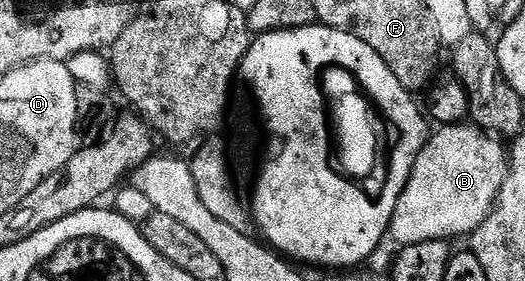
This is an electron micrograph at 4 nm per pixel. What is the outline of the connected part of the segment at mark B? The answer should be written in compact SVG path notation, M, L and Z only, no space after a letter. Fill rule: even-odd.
M474 123L445 125L436 130L436 133L434 130L428 136L421 155L417 155L417 163L409 175L409 183L405 183L405 191L401 191L401 199L397 199L397 207L393 211L389 237L399 247L426 241L447 241L451 237L466 238L477 227L481 227L481 223L485 223L485 219L495 208L495 202L498 201L499 192L507 178L509 153L498 136L480 129Z

